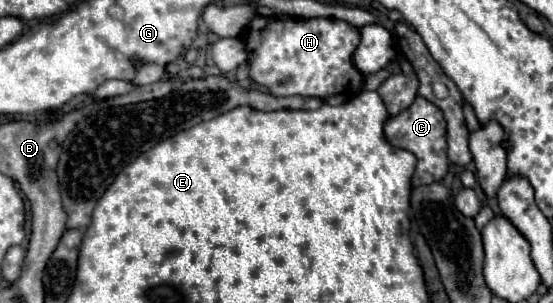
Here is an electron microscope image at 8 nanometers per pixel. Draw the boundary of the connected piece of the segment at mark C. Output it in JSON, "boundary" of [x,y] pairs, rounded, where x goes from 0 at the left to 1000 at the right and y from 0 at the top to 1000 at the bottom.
{"boundary":[[[754,317],[754,330],[729,363],[725,376],[703,389],[696,403],[696,449],[714,488],[740,495],[754,521],[754,548],[747,568],[747,614],[765,614],[779,601],[797,597],[810,571],[814,535],[808,515],[808,422],[801,370],[779,343],[776,330]]]}

